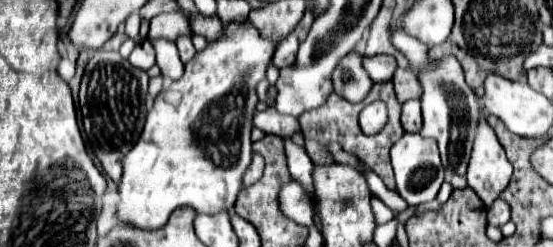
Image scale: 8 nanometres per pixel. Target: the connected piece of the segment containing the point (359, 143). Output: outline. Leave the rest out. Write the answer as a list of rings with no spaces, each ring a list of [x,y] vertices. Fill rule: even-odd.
[[[392,82],[374,84],[370,94],[362,102],[358,102],[358,104],[352,104],[352,102],[348,102],[342,96],[336,96],[332,92],[328,96],[328,100],[320,108],[308,110],[308,112],[304,112],[300,116],[300,124],[302,124],[302,132],[304,132],[304,140],[306,140],[306,152],[314,160],[314,164],[328,164],[328,162],[332,162],[332,156],[328,154],[326,144],[336,140],[336,142],[342,144],[342,148],[346,152],[356,154],[370,168],[392,168],[390,166],[390,148],[392,148],[392,144],[396,140],[400,140],[404,136],[404,128],[400,124],[400,110],[402,110],[402,104],[396,100],[396,92],[392,88]],[[374,100],[384,100],[388,104],[388,124],[376,136],[366,136],[366,134],[362,134],[360,126],[358,126],[358,114],[360,114],[360,110],[364,106],[368,106]]]

